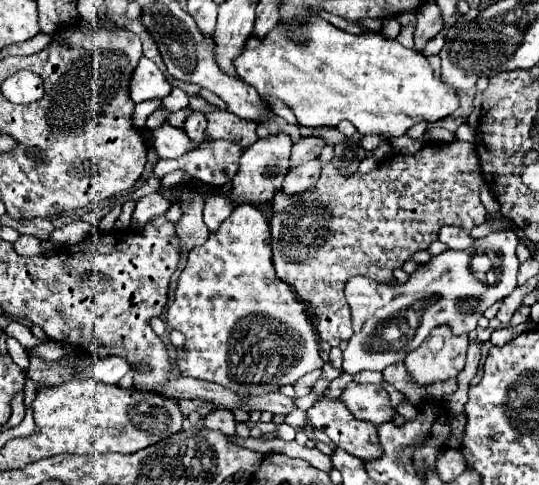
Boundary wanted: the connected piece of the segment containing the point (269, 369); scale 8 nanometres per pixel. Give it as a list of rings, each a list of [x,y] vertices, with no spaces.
[[[240,205],[204,245],[190,251],[188,263],[180,273],[174,291],[174,303],[166,311],[166,323],[172,329],[182,331],[186,337],[186,355],[176,357],[180,375],[218,383],[238,397],[256,397],[278,391],[284,385],[294,385],[302,375],[322,369],[324,361],[320,359],[316,325],[308,315],[304,301],[282,279],[278,279],[272,265],[270,243],[270,227],[260,209]]]

